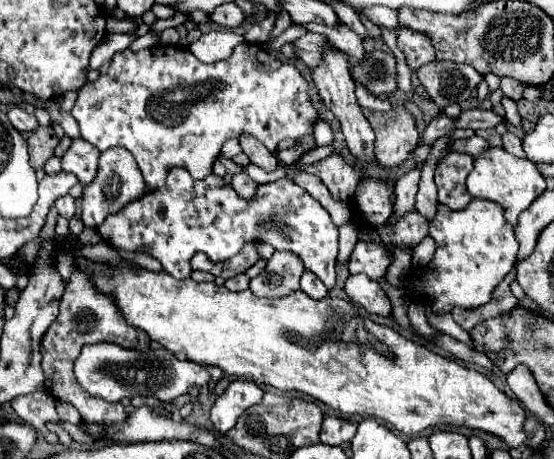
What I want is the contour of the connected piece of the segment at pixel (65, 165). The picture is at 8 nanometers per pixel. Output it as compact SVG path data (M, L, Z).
M73 138L69 150L61 158L61 168L65 172L71 172L79 178L79 182L85 186L95 178L97 174L97 160L99 160L99 150L91 146L83 138Z

